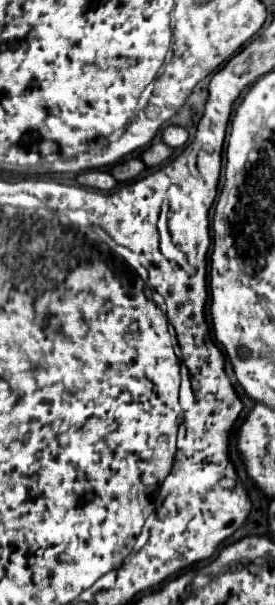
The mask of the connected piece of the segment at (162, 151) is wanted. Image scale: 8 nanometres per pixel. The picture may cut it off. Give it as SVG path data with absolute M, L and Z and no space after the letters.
M154 142L152 146L148 146L144 152L142 152L142 162L146 166L160 166L164 164L168 158L172 156L172 148L166 146L164 142Z

